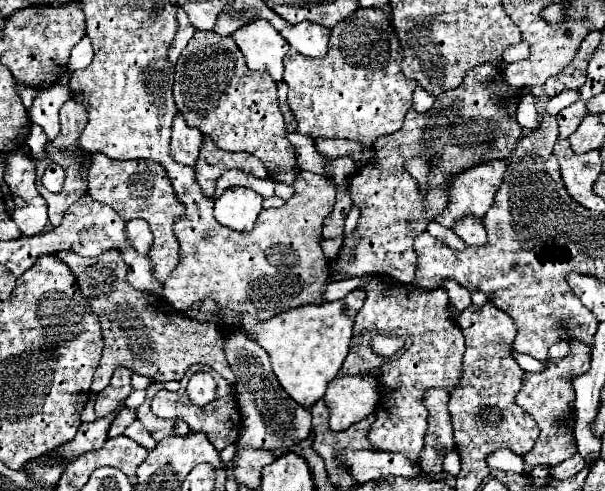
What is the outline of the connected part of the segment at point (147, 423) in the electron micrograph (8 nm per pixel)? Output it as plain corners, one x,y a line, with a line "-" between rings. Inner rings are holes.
169,381
162,382
163,384
151,384
149,388
147,388
147,398
145,398
145,402
137,408
137,420
151,432
151,436
155,438
155,440
163,440
165,436
171,436
171,434
189,434
191,430
189,430
189,426
183,422
183,420
179,420
179,418
171,418
171,420
167,420
167,418
159,418
159,416
155,416
153,412
151,412
151,398
157,394
157,390
161,390
159,388
163,388
169,391
177,391
179,388
179,382
177,381

